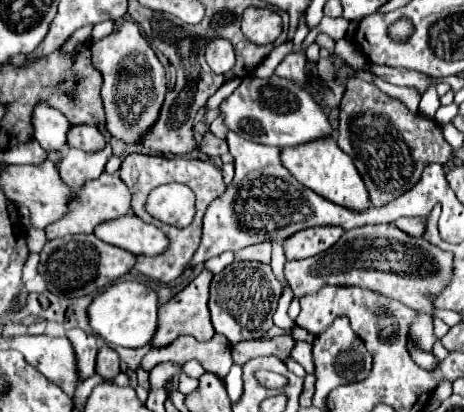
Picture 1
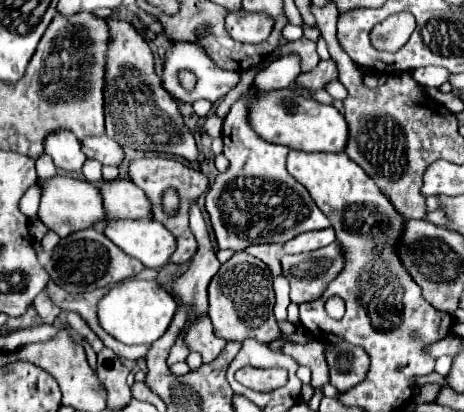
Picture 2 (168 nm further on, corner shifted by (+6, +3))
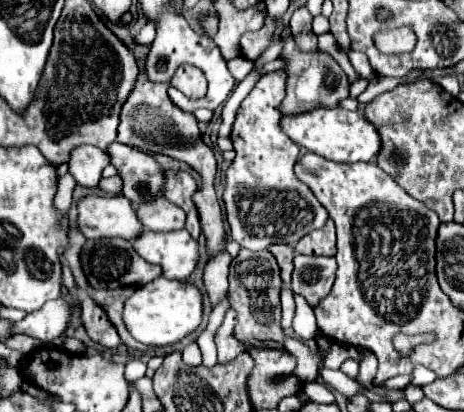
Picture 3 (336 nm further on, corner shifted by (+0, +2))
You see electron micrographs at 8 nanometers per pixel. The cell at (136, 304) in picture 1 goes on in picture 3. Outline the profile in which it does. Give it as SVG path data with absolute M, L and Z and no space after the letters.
M164 276L148 282L146 286L138 286L134 290L134 294L124 302L124 310L122 310L122 320L124 320L124 326L128 328L128 332L132 334L134 340L142 342L142 344L148 344L148 346L166 346L166 344L174 344L182 338L186 338L188 334L192 334L200 320L202 320L202 292L188 284L188 282L182 282L182 280L168 280Z

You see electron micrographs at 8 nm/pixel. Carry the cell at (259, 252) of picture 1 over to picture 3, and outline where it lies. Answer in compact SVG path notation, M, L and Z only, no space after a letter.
M274 244L274 246L268 246L268 250L274 254L274 258L278 260L278 266L280 266L280 276L282 276L282 282L286 286L290 286L290 276L292 276L292 258L294 258L294 248L288 246L288 244Z

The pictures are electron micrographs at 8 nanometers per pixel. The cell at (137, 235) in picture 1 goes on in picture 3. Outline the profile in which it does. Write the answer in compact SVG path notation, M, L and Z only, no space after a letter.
M142 230L132 246L146 262L162 266L162 276L174 280L186 280L198 260L198 242L186 230Z

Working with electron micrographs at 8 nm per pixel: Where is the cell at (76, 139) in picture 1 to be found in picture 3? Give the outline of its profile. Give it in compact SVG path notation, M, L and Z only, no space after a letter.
M112 142L108 146L108 156L110 164L118 170L124 182L122 194L132 202L132 206L142 200L152 200L156 194L160 194L164 172L150 154L126 144Z

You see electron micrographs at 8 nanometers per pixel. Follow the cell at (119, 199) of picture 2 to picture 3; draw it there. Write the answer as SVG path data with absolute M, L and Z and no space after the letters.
M162 196L140 202L136 214L138 214L138 220L142 222L144 228L160 230L160 232L184 228L184 220L186 220L186 214Z

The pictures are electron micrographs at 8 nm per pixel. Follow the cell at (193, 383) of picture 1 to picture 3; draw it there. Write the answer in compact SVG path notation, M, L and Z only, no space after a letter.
M188 344L182 350L182 358L184 358L184 364L188 364L188 366L200 366L202 356L200 356L200 350L198 350L198 344Z

